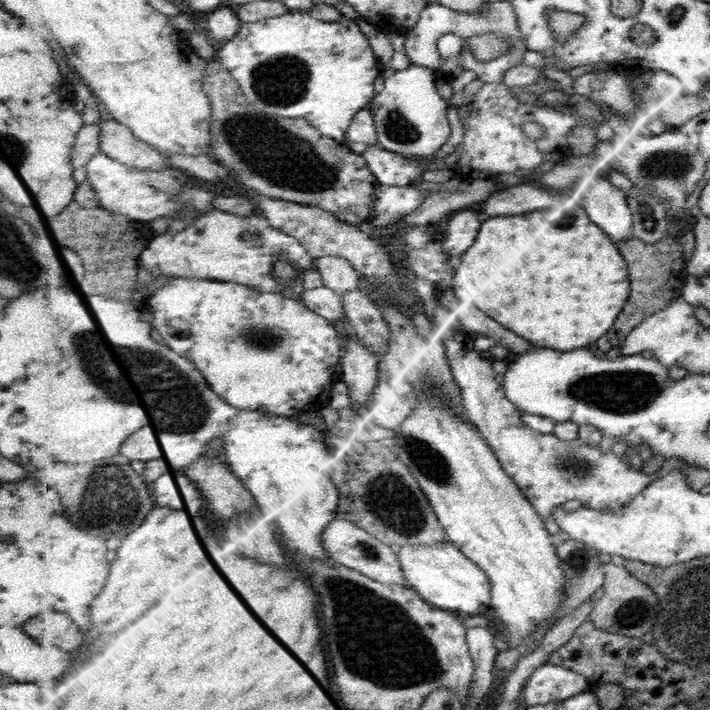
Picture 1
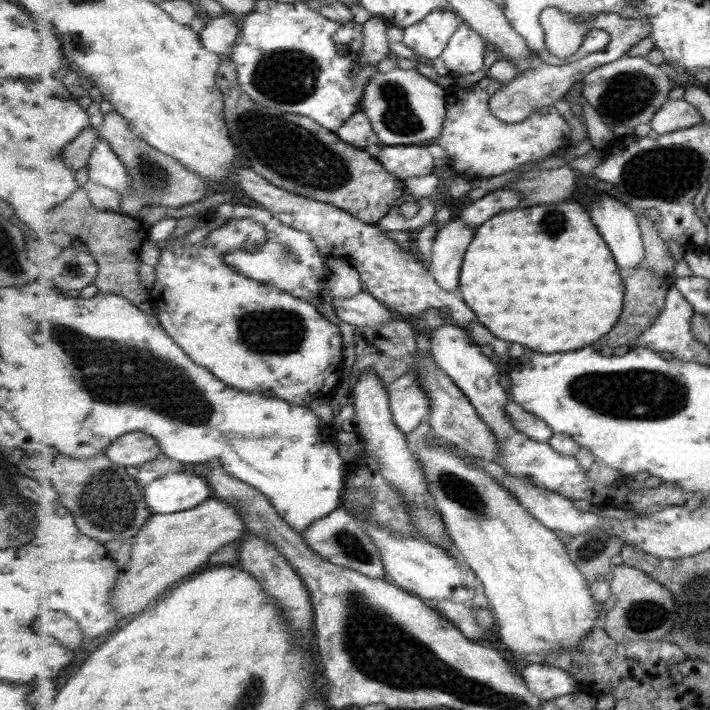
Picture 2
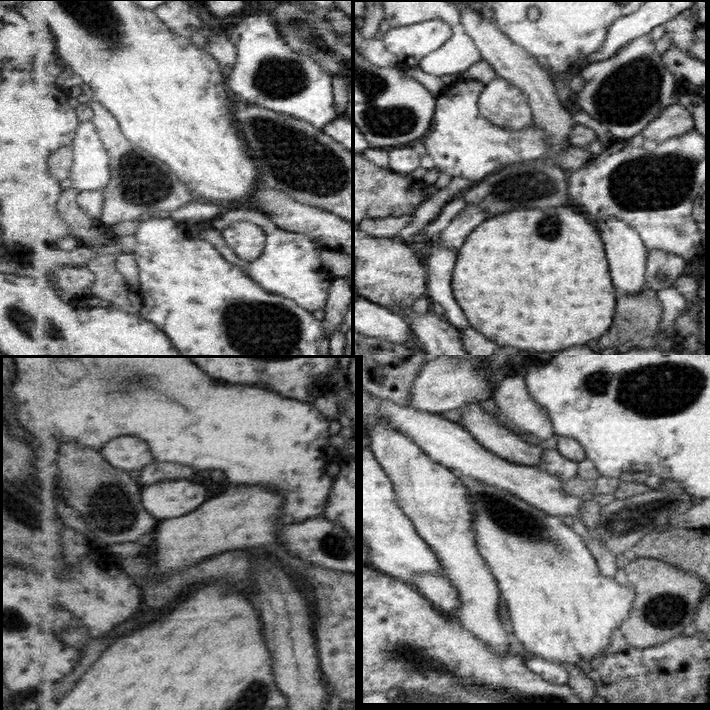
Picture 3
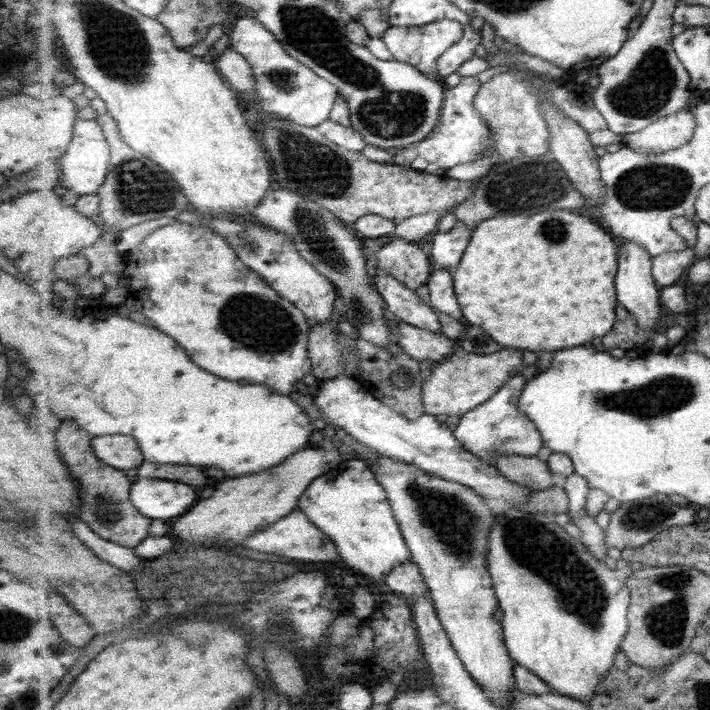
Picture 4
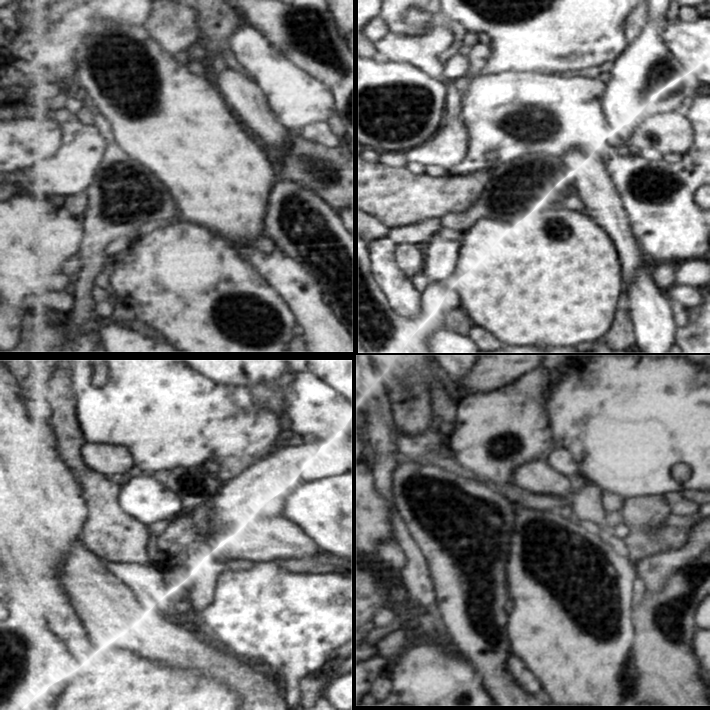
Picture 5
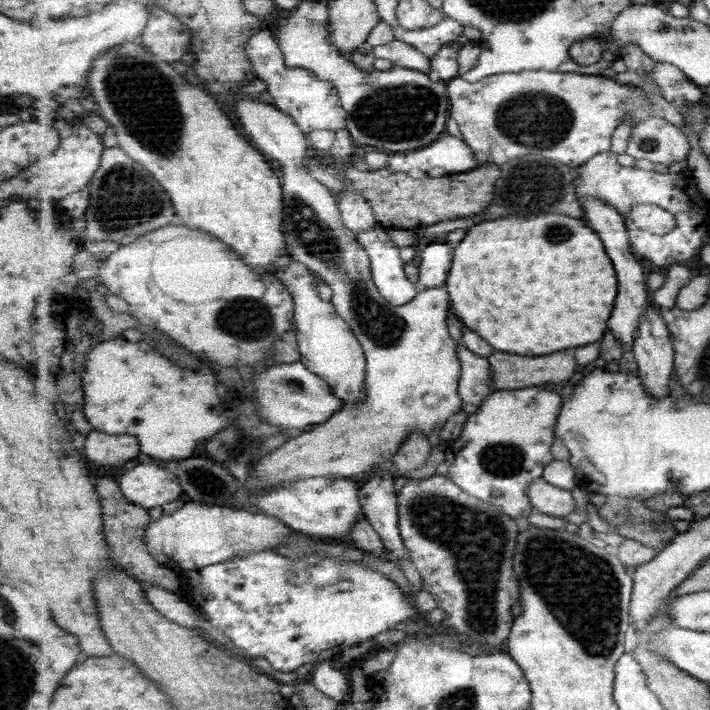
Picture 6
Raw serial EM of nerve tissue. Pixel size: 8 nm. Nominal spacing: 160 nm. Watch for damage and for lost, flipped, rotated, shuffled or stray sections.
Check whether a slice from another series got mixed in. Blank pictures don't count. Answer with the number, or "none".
none

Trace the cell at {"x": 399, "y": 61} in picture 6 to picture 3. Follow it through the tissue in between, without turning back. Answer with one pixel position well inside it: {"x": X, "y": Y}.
{"x": 411, "y": 44}

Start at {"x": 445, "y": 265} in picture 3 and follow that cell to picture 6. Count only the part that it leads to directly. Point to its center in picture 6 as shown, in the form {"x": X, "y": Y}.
{"x": 409, "y": 352}

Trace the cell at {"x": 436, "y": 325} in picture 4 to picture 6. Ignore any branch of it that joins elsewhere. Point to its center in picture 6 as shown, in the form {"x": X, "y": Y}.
{"x": 389, "y": 273}

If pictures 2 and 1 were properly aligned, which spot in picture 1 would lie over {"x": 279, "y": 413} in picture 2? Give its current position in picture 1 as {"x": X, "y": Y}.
{"x": 270, "y": 420}

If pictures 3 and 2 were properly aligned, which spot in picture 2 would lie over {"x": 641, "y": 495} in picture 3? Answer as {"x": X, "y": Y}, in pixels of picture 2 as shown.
{"x": 633, "y": 502}

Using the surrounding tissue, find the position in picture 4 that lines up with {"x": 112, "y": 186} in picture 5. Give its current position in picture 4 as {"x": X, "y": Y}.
{"x": 117, "y": 187}

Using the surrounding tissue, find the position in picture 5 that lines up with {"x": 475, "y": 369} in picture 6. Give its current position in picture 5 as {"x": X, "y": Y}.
{"x": 478, "y": 362}

